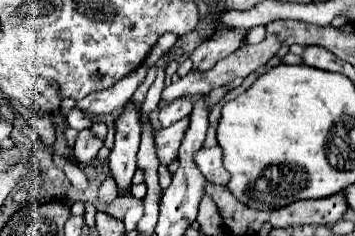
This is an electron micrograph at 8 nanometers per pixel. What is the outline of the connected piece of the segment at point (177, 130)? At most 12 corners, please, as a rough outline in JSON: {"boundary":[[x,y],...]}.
{"boundary":[[189,117],[155,131],[161,163],[173,163]]}

